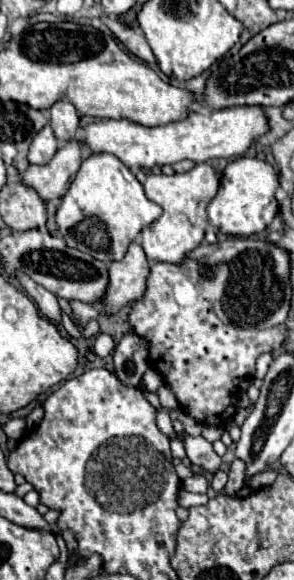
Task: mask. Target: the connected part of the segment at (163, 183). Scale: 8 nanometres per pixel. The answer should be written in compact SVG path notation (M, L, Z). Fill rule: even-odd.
M203 162L203 164L195 164L195 168L183 174L173 174L173 176L149 174L143 186L147 198L163 208L159 220L155 220L153 224L141 230L143 250L151 260L181 262L181 258L185 258L185 254L191 252L203 240L205 224L207 224L205 208L217 194L219 176L209 162Z

